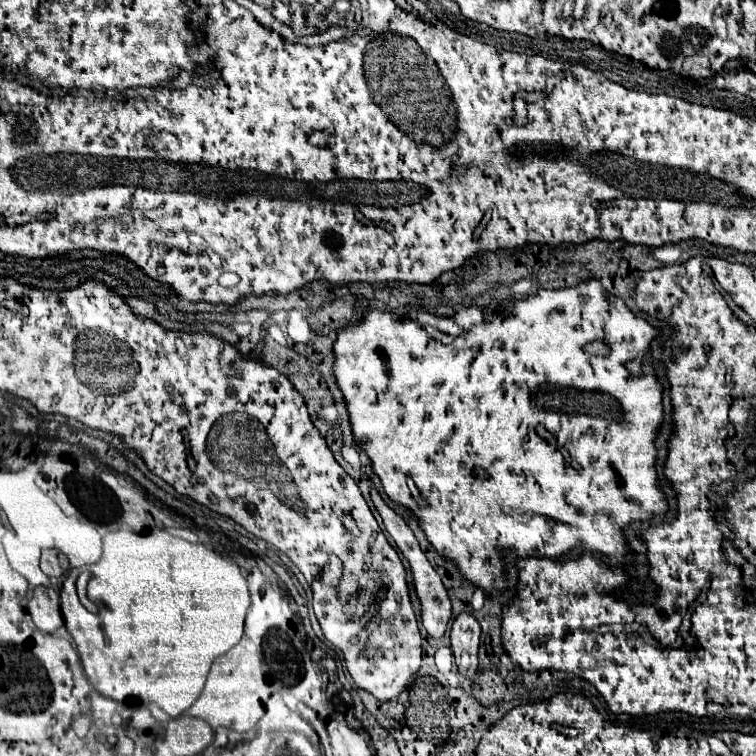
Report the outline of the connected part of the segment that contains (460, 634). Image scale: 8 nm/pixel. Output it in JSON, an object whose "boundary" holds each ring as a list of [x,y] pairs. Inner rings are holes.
{"boundary":[[[461,612],[451,624],[451,650],[455,654],[459,672],[465,678],[471,678],[477,672],[477,648],[479,648],[479,622],[473,614]]]}

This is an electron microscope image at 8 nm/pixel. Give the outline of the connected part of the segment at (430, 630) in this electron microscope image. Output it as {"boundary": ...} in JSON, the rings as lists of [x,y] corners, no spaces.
{"boundary":[[[411,568],[413,586],[421,602],[421,622],[429,636],[441,638],[451,620],[447,590],[433,568]]]}

